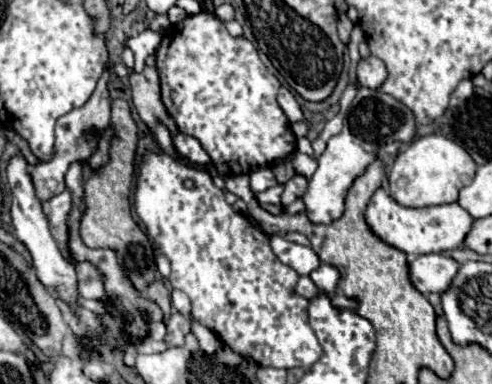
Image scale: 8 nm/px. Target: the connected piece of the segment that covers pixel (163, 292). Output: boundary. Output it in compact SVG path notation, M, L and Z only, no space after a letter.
M153 281L147 287L147 297L153 299L165 313L165 321L169 319L169 307L171 307L171 291L165 287L163 281Z

